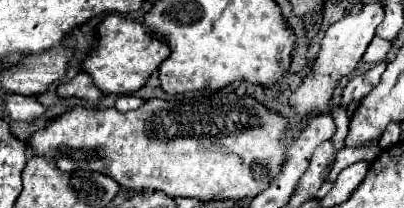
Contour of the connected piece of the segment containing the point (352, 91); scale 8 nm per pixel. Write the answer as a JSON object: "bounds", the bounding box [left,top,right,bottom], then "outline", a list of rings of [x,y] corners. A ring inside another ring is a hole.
{"bounds":[341,62,385,106],"outline":[[[385,62],[375,64],[371,70],[367,70],[367,72],[359,74],[359,76],[351,78],[351,80],[349,80],[349,84],[347,84],[347,88],[343,90],[341,104],[343,104],[343,106],[347,106],[349,102],[355,102],[357,98],[361,100],[367,92],[371,92],[371,90],[379,84],[379,78],[381,78],[383,70],[385,70]]]}

